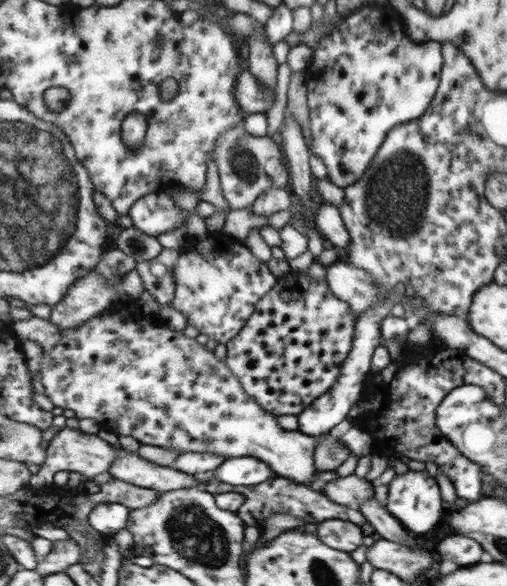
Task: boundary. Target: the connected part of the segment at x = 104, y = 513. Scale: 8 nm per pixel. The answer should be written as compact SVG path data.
M119 502L100 503L92 510L89 523L105 536L116 535L126 530L131 519L131 511Z

